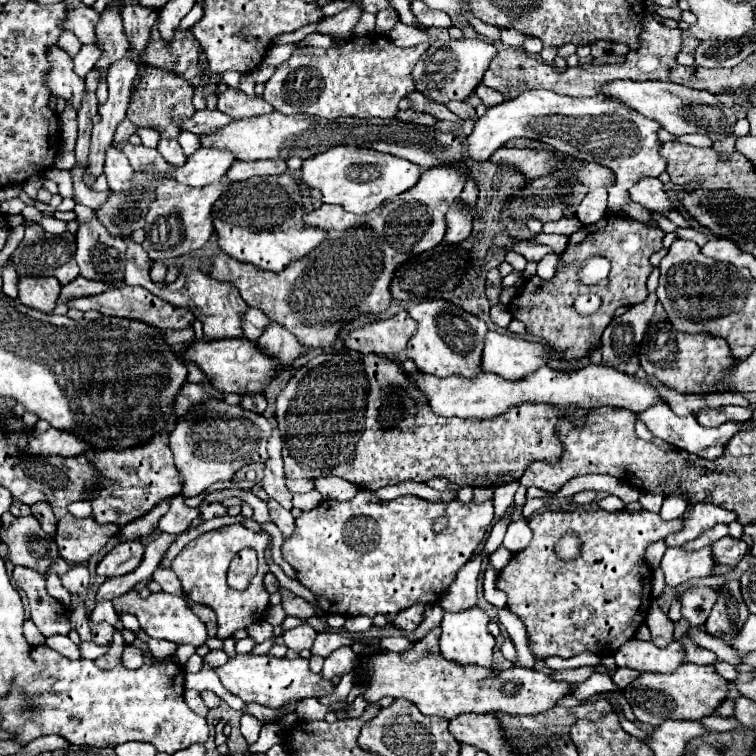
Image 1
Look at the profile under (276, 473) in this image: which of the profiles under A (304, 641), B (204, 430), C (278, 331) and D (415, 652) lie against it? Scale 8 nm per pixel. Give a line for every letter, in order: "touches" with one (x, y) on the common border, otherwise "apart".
A: apart
B: touches (268, 441)
C: apart
D: apart

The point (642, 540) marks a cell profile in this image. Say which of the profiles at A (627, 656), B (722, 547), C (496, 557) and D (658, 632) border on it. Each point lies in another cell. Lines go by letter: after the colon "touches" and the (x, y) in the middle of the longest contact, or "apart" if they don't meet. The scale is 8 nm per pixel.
A: touches (623, 644)
B: apart
C: touches (507, 563)
D: touches (647, 610)

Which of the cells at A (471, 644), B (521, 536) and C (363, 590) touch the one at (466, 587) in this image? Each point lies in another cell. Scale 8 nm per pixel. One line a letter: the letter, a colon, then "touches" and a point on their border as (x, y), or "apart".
A: touches (461, 608)
B: apart
C: touches (455, 578)

